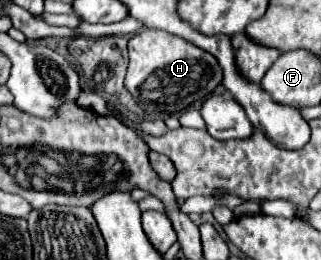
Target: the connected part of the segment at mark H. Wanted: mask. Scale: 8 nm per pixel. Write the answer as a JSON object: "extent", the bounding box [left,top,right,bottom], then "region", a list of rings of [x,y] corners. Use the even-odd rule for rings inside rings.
{"extent":[125,29,223,113],"region":[[[141,29],[129,39],[129,67],[125,75],[125,87],[145,113],[181,113],[195,101],[207,99],[221,81],[223,73],[217,59],[177,35],[159,29]]]}

